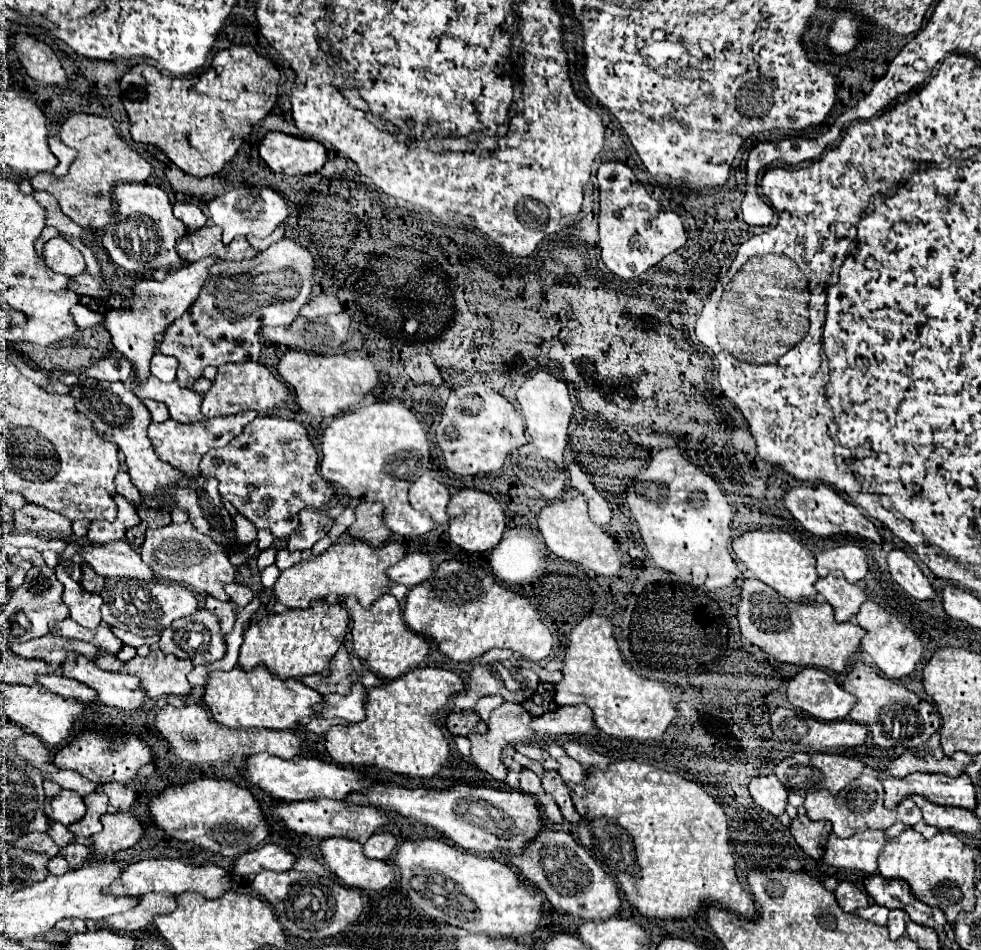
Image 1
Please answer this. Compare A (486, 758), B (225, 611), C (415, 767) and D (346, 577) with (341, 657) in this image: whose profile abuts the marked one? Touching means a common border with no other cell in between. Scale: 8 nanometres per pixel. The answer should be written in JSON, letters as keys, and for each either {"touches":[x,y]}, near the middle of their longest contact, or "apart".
{"A":"apart","B":"apart","C":"apart","D":"apart"}

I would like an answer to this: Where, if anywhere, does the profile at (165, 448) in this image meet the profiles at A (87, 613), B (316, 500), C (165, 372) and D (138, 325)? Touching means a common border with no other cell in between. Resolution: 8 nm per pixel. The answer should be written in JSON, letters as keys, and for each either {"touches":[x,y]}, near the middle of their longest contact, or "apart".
{"A":"apart","B":{"touches":[225,445]},"C":"apart","D":"apart"}

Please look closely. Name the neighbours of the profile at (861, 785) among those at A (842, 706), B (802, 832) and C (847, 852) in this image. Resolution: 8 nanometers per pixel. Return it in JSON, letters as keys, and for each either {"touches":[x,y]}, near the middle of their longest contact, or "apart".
{"A":"apart","B":{"touches":[821,819]},"C":{"touches":[856,833]}}

